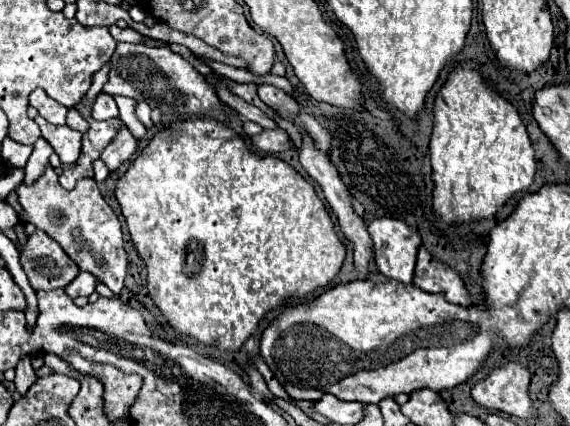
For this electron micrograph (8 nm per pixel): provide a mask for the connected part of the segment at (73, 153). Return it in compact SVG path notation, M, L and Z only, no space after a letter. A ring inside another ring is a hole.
M41 115L35 117L39 129L41 129L41 137L49 141L49 145L55 149L55 153L59 155L63 165L73 165L81 153L81 133L73 131L71 127L63 125L51 125L49 121L45 121Z

